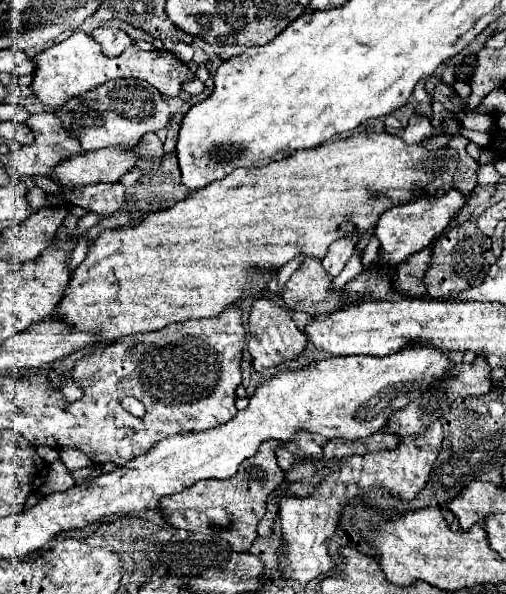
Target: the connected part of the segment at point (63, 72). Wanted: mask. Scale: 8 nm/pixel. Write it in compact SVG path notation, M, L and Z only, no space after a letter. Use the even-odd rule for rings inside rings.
M74 32L64 42L54 44L52 48L34 56L34 64L36 64L36 72L34 72L34 82L30 88L42 104L52 106L52 108L58 108L58 106L66 104L70 98L82 96L90 90L102 86L104 82L118 80L118 78L146 80L166 98L176 98L182 92L182 86L188 80L194 80L194 72L168 50L146 52L146 50L140 50L136 44L132 44L124 54L120 54L116 58L108 58L102 52L100 44L84 32Z

